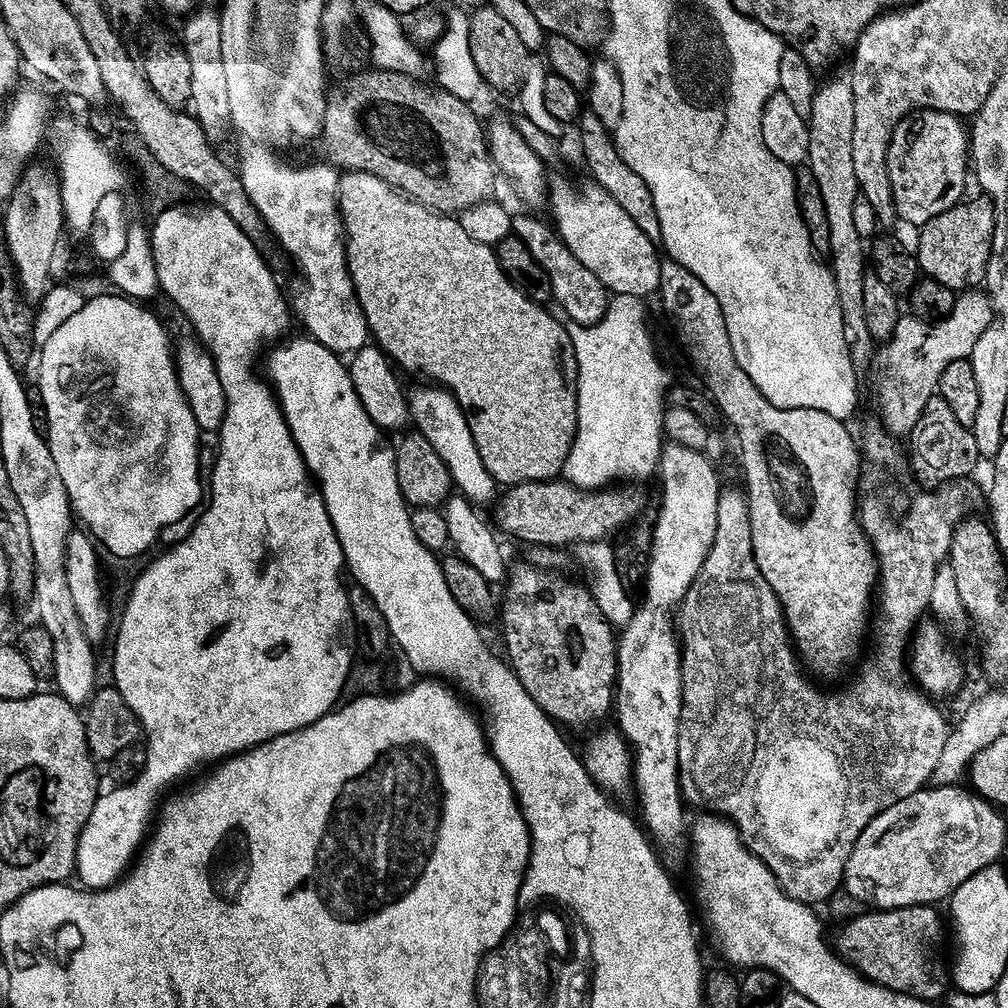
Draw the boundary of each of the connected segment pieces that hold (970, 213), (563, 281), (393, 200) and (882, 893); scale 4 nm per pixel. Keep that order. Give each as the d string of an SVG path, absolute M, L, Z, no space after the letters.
M983 194L969 200L965 199L946 209L944 212L928 220L915 233L916 249L914 249L915 258L919 264L919 271L927 279L938 282L942 286L950 286L953 292L961 294L975 289L984 284L984 276L988 272L988 259L990 250L993 246L994 226L996 225L996 208L989 196Z
M513 215L511 231L525 243L526 249L536 259L538 267L544 272L546 283L551 288L551 299L560 303L560 308L573 320L576 326L597 324L606 314L610 292L591 273L586 266L582 266L574 254L560 240L555 231L550 230L540 220L532 216Z
M345 171L345 172L344 172L344 173L343 173L343 175L341 175L341 177L340 177L340 184L339 184L339 185L338 185L338 186L337 186L337 192L336 192L336 202L337 202L337 204L339 204L339 213L340 213L340 221L341 221L341 223L342 223L342 224L343 224L343 235L344 235L344 237L343 237L343 248L344 248L344 252L345 252L345 262L346 262L346 263L347 263L347 264L348 264L348 276L349 276L349 278L351 278L351 280L352 280L352 282L353 282L353 290L355 290L355 291L356 291L356 296L357 296L357 301L358 301L358 302L359 302L359 303L360 303L360 308L361 308L361 310L362 310L362 314L363 314L363 315L364 315L364 316L365 316L365 321L366 321L366 323L367 323L367 324L368 324L368 331L369 331L369 333L370 333L370 336L371 336L371 339L372 339L372 340L373 340L373 341L375 341L375 343L376 343L376 344L377 344L377 345L379 345L379 348L380 348L380 349L381 349L381 351L383 351L383 352L384 352L384 353L385 353L385 355L386 355L386 356L387 356L387 357L388 357L388 359L389 359L389 360L390 360L390 361L391 361L391 363L392 363L392 364L393 364L393 365L395 365L395 367L396 367L396 368L397 368L397 369L400 369L400 368L405 368L405 370L406 370L406 371L408 371L408 372L421 372L421 374L422 374L422 375L424 375L424 376L433 376L433 378L434 378L434 379L436 379L436 380L433 380L433 381L435 381L435 383L436 383L436 384L437 384L437 385L440 385L440 386L443 386L443 387L445 387L445 388L447 388L447 389L448 389L448 391L449 391L449 392L451 392L451 393L452 393L452 395L453 395L453 396L455 396L455 398L456 398L456 401L457 401L457 402L458 402L458 403L459 403L459 404L460 404L460 408L461 408L461 409L462 409L462 411L464 411L464 417L465 417L465 418L466 418L466 419L467 419L467 420L468 420L468 426L469 426L469 428L470 428L470 434L471 434L471 435L472 435L472 437L473 437L473 438L474 438L474 442L475 442L475 443L476 443L476 445L477 445L477 446L478 446L478 454L479 454L479 455L480 455L480 464L481 464L481 465L482 465L482 468L483 468L483 471L485 471L485 472L488 472L488 473L490 473L490 474L491 474L491 475L492 475L492 477L494 477L494 478L495 478L495 479L496 479L496 483L497 483L497 485L500 485L500 486L511 486L511 485L514 485L514 484L523 484L523 483L524 483L524 481L525 481L525 480L554 480L554 479L557 479L557 477L559 477L559 476L560 476L560 475L561 475L561 472L562 472L562 470L563 470L563 464L564 464L564 463L565 463L565 462L566 462L566 458L567 458L567 454L568 454L568 451L569 451L569 450L570 450L570 449L571 449L571 446L572 446L572 441L573 441L573 440L574 440L574 439L575 439L575 437L576 437L576 390L575 390L575 387L574 387L574 380L573 380L573 377L572 377L572 376L571 376L571 375L569 375L569 373L568 373L568 376L567 376L567 374L566 374L566 373L564 373L564 368L563 368L563 366L562 366L562 365L560 365L560 363L562 363L562 362L563 362L563 360L564 360L564 350L565 350L565 354L566 354L566 349L567 349L567 348L568 348L568 347L569 347L569 344L570 344L570 332L569 332L569 329L568 329L568 328L567 328L567 330L566 330L566 329L564 329L564 328L563 328L563 326L562 326L562 325L560 325L560 324L559 324L559 322L558 322L558 321L556 321L556 320L555 320L555 318L554 318L554 317L552 317L552 316L551 316L551 314L550 314L550 313L548 313L548 312L547 312L547 310L546 310L546 309L548 309L548 308L547 308L547 307L545 307L545 305L544 305L544 304L543 304L543 303L536 303L536 302L535 302L535 301L533 301L533 300L532 300L532 299L531 299L531 297L529 297L529 296L528 296L528 294L527 294L527 291L525 291L525 289L524 289L524 288L523 288L523 287L521 287L521 285L520 285L520 284L518 284L518 283L516 283L516 282L514 282L514 281L512 281L512 280L511 280L511 278L509 278L509 277L508 277L508 274L507 274L507 273L505 273L505 272L504 272L504 271L503 271L503 270L502 270L502 266L500 266L500 265L499 265L499 262L498 262L498 260L497 260L497 258L496 258L496 253L495 253L495 251L493 251L493 249L492 249L492 248L491 248L491 247L489 247L489 245L487 245L487 244L483 244L483 243L482 243L482 242L476 242L476 241L475 241L475 240L473 240L473 239L472 239L472 238L470 238L470 236L469 236L469 235L468 235L468 234L466 234L466 231L464 231L464 229L463 229L463 227L462 227L462 225L461 225L461 224L460 224L460 222L459 222L459 219L456 219L456 218L453 218L453 217L452 217L452 216L451 216L451 215L444 215L444 214L442 214L442 213L440 213L440 212L433 212L433 211L432 211L432 210L431 210L431 209L429 209L429 208L428 208L428 207L427 207L427 206L425 206L425 205L422 205L422 204L419 204L419 202L417 202L417 201L416 201L416 200L414 200L414 199L411 199L411 198L409 198L409 197L407 197L407 196L405 196L405 195L404 195L404 193L403 193L403 192L401 192L401 191L399 191L399 190L397 190L397 189L394 189L394 188L392 188L392 187L391 187L391 186L390 186L390 185L388 185L388 184L387 184L387 183L386 183L386 181L383 181L383 180L382 180L382 178L378 178L378 177L375 177L375 176L374 176L374 174L370 174L370 173L364 173L364 172L362 172L362 171L360 171L360 172L350 172L350 171Z
M961 785L925 786L876 815L858 836L844 867L844 890L854 898L874 900L877 909L938 904L978 870L995 865L1006 846L1006 822L992 804Z

